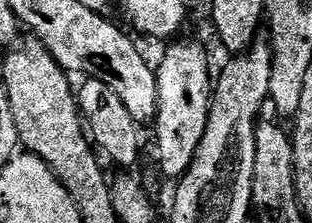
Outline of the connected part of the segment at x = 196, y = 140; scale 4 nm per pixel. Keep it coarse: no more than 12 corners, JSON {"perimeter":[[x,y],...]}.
{"perimeter":[[198,43],[156,63],[162,171],[181,180],[208,129],[212,75]]}

